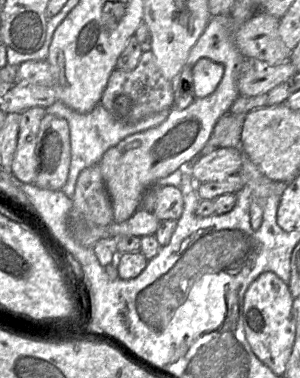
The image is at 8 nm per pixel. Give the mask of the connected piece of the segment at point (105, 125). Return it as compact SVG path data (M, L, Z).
M57 101L45 109L46 113L51 113L58 117L64 118L69 125L71 163L67 182L61 189L61 191L69 198L74 196L77 179L80 173L88 167L99 164L104 153L108 149L117 145L120 141L132 134L142 132L160 125L167 119L170 114L170 109L165 109L158 113L152 114L136 123L123 124L114 120L101 103L99 103L93 110L88 113L76 112L61 101Z

